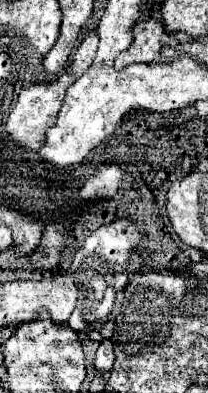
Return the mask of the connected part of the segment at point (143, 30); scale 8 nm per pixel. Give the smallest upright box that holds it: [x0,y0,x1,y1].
[115,19,175,69]

